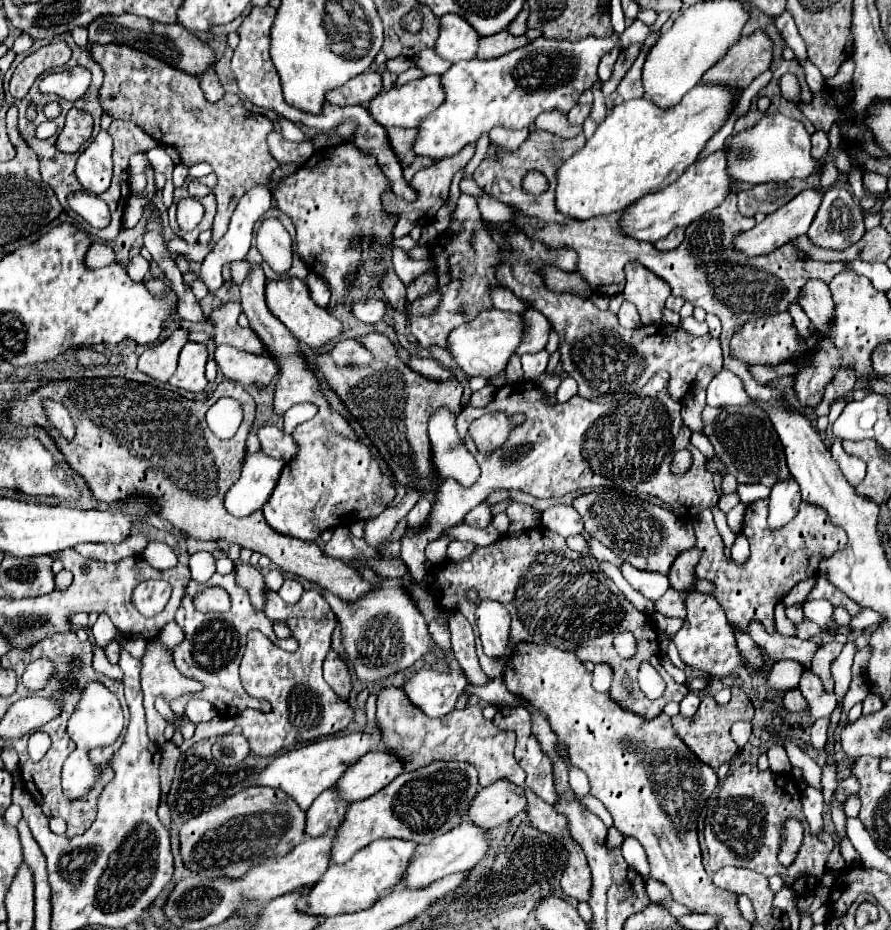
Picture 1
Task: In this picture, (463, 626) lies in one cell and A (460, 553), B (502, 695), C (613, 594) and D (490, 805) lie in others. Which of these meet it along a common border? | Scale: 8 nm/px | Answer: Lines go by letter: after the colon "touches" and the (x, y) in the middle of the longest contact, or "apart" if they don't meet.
A: apart
B: touches (480, 685)
C: touches (474, 640)
D: apart

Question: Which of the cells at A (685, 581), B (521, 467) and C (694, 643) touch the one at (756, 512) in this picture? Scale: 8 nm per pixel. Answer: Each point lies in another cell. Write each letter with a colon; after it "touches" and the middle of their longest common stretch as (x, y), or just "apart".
A: touches (698, 558)
B: touches (700, 514)
C: touches (722, 608)

